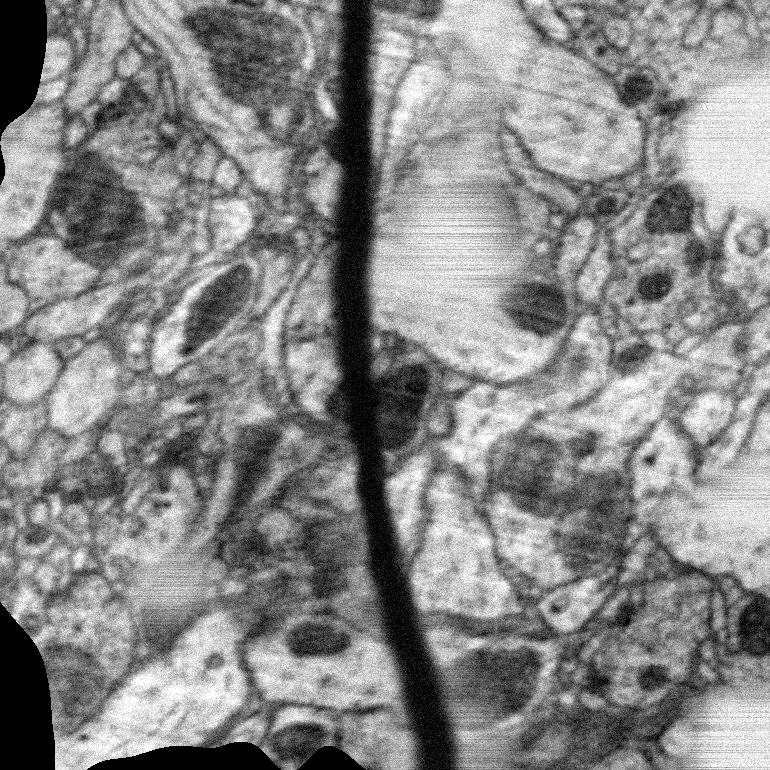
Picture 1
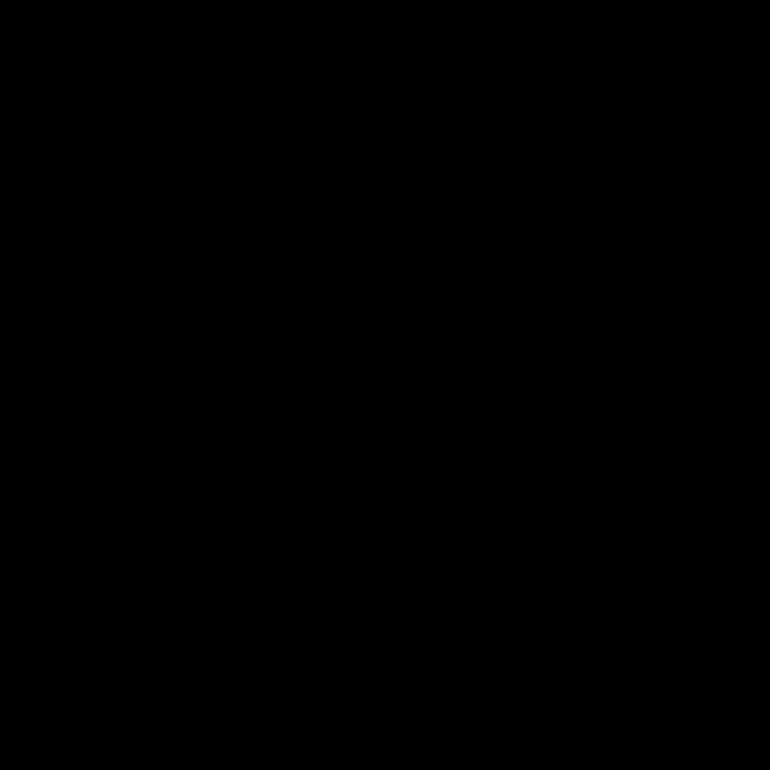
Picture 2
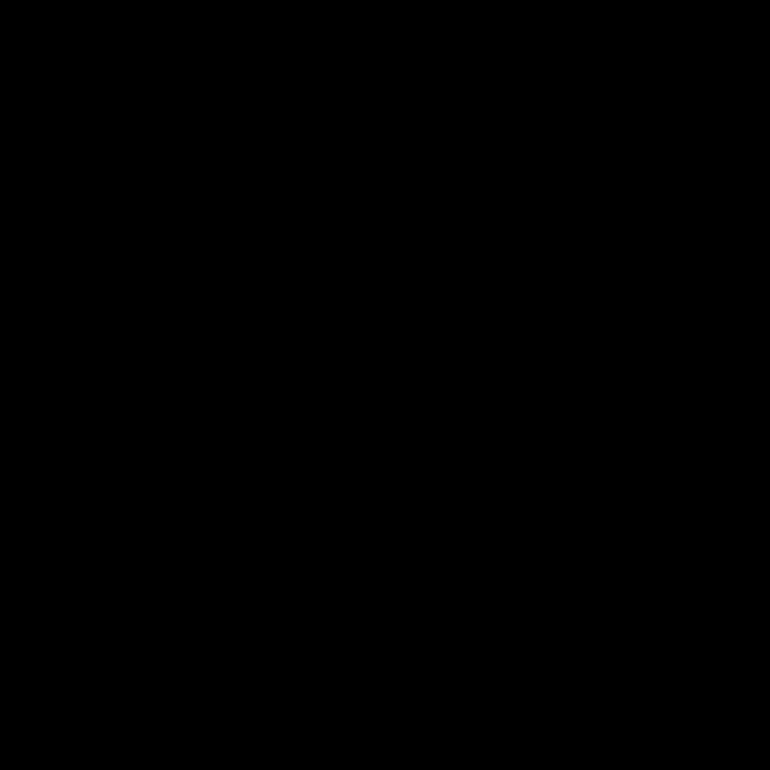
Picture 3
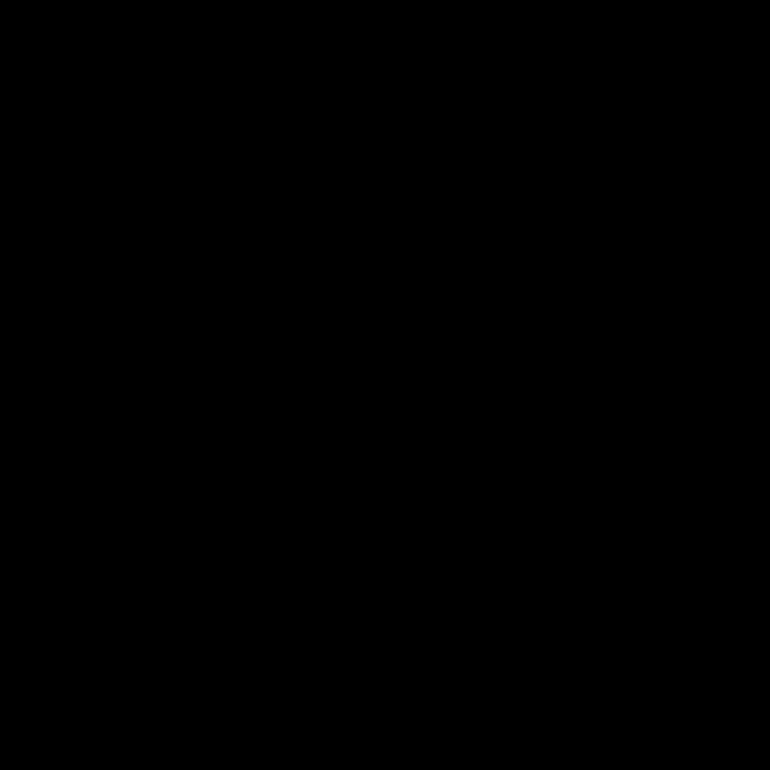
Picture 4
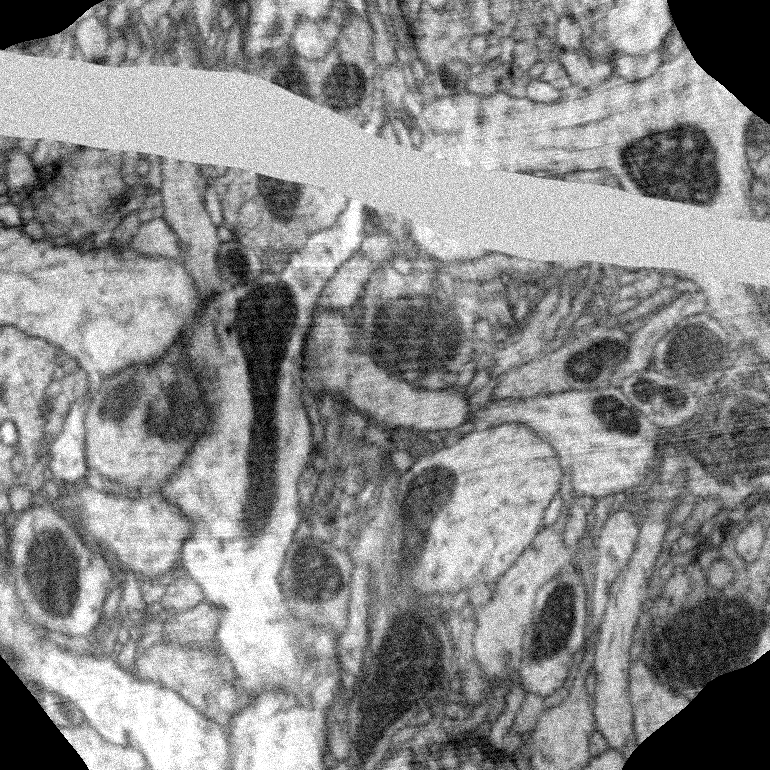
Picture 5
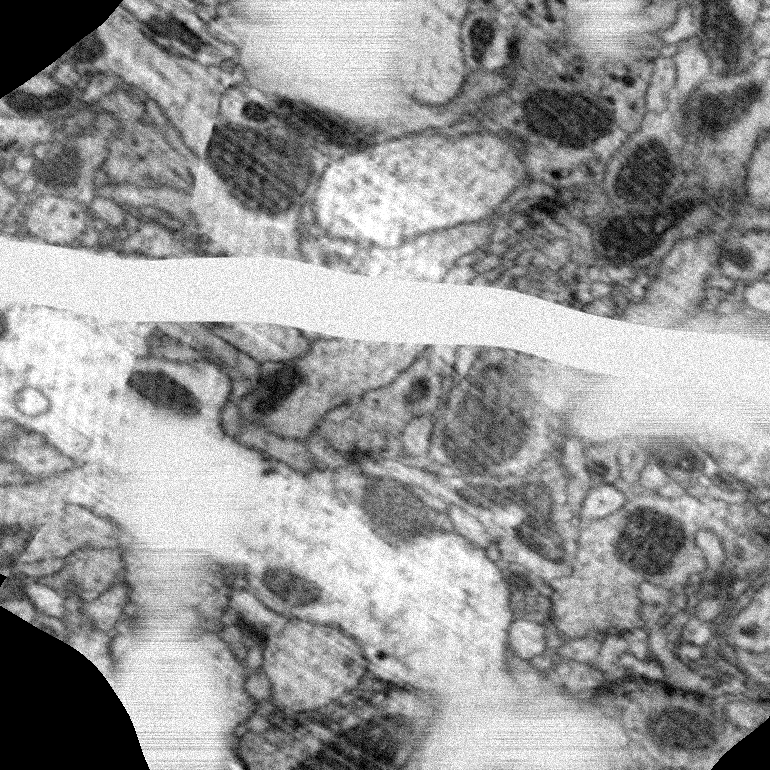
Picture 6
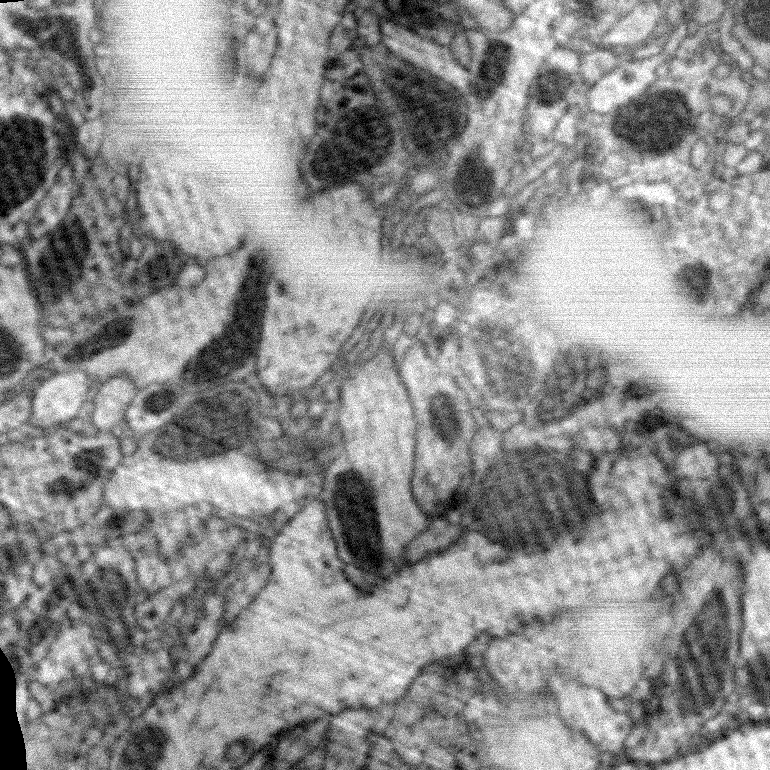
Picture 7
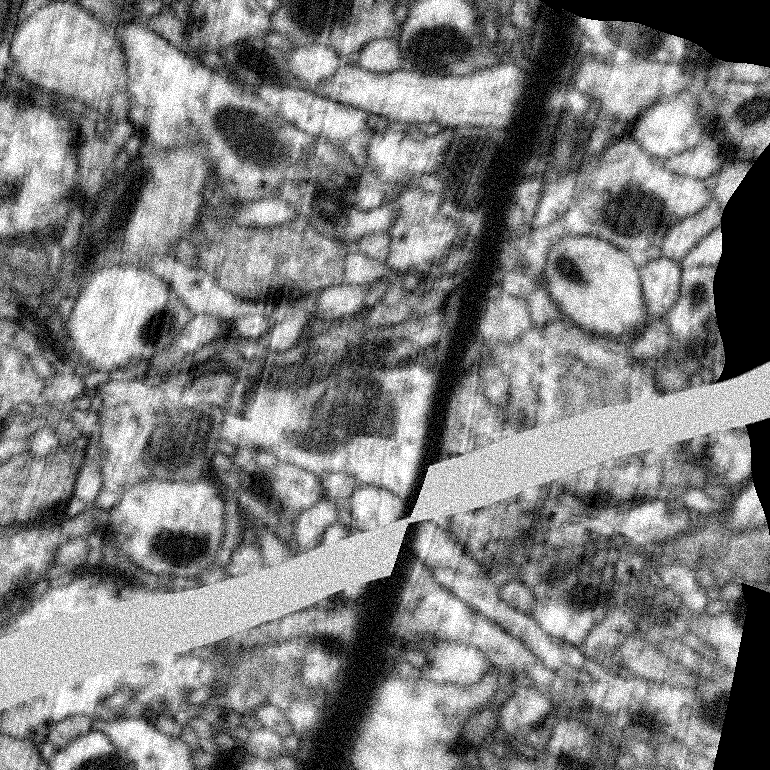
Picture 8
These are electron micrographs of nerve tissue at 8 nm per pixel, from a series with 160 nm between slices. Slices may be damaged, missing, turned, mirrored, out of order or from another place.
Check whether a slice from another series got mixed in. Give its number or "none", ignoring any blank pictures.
8

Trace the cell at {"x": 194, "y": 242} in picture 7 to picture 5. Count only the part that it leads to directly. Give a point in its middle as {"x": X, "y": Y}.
{"x": 603, "y": 442}

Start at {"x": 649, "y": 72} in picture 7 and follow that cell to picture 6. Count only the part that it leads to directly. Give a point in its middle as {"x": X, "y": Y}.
{"x": 761, "y": 295}

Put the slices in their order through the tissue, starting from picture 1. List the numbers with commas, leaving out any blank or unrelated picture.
1, 5, 6, 7

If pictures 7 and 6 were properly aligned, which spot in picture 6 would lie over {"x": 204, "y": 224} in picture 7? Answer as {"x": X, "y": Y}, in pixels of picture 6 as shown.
{"x": 425, "y": 40}

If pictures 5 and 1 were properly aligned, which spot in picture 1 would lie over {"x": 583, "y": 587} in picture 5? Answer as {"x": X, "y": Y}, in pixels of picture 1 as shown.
{"x": 221, "y": 266}

